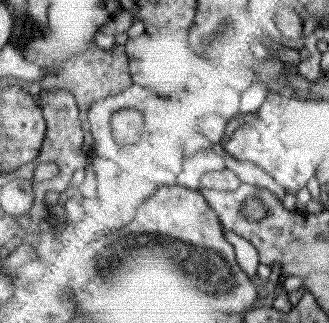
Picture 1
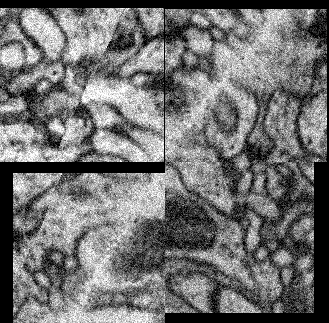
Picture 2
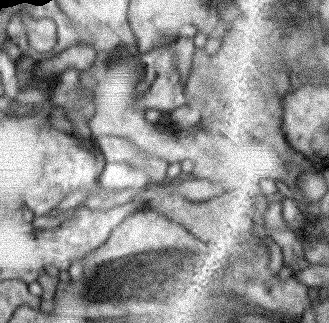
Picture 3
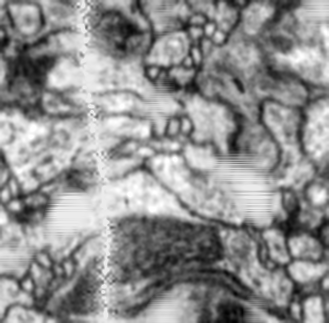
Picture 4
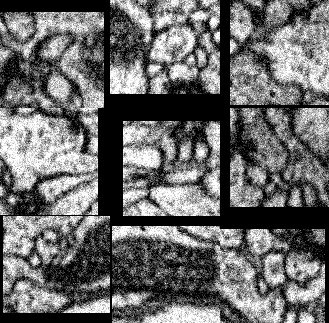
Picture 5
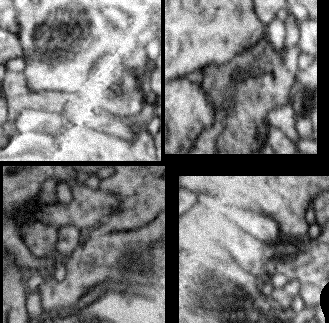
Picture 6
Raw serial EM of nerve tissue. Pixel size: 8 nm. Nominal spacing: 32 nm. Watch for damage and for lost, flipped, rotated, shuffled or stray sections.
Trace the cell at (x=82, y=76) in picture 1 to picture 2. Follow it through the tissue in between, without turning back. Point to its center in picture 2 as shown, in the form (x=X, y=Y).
(x=286, y=55)

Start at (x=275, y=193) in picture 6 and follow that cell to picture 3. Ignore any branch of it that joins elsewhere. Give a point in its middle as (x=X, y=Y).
(x=47, y=168)

